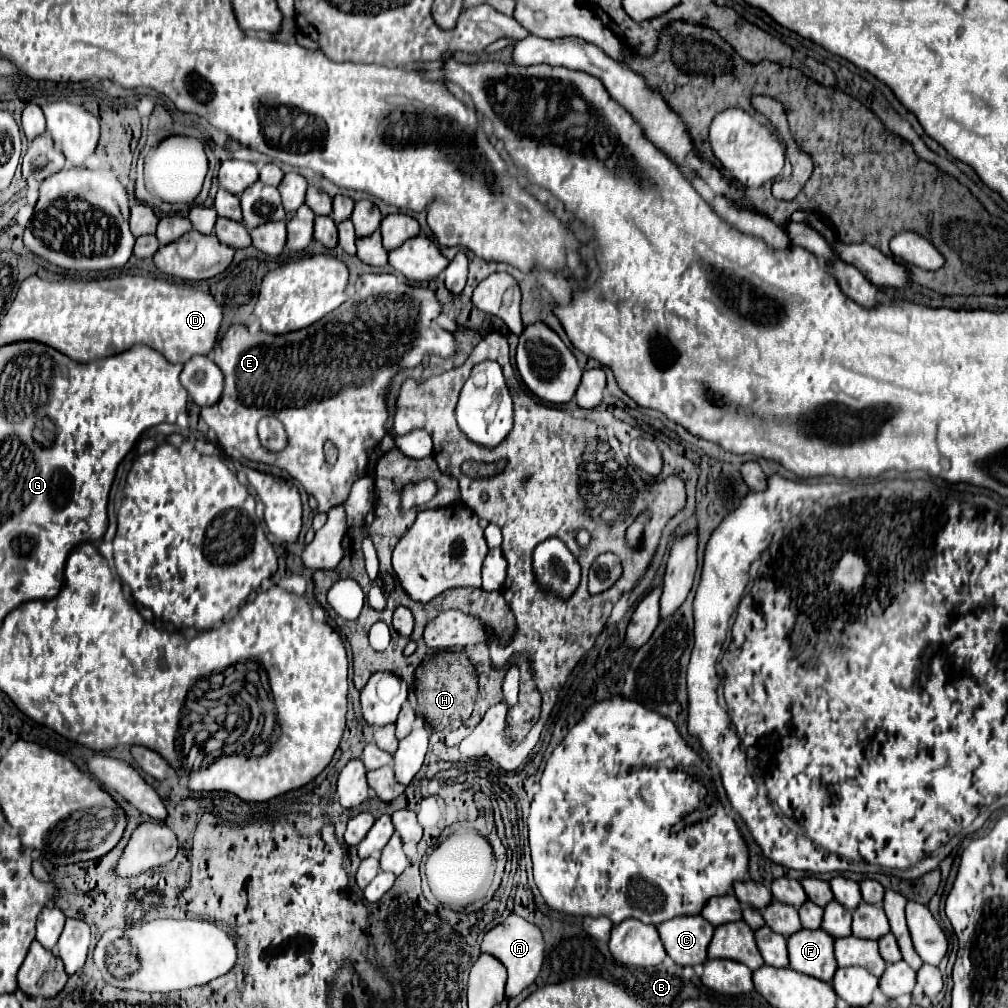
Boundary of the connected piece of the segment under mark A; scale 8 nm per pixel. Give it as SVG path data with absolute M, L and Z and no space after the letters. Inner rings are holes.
M511 913L503 923L495 925L491 931L485 933L485 937L481 941L481 951L491 953L493 957L497 957L505 965L505 969L509 973L505 995L511 999L511 997L519 995L525 987L529 987L537 979L541 965L543 965L545 941L543 941L541 929L537 925L533 925L533 923L525 921L523 917Z

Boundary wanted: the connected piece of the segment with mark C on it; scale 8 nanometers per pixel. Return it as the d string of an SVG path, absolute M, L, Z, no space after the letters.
M687 915L657 925L667 955L677 965L701 965L707 959L707 945L713 925L701 915Z

